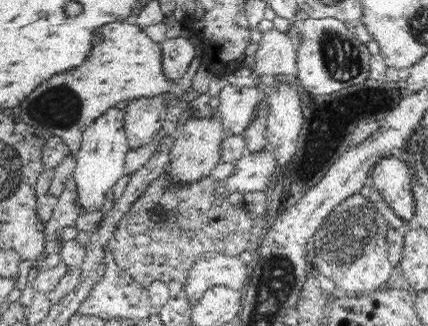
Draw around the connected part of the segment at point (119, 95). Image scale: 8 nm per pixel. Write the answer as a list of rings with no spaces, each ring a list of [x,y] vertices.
[[[133,21],[112,23],[102,29],[106,41],[100,43],[80,68],[42,83],[20,103],[19,117],[31,127],[52,132],[77,152],[90,123],[118,103],[140,97],[174,94],[178,80],[168,78],[163,67],[163,49]]]

